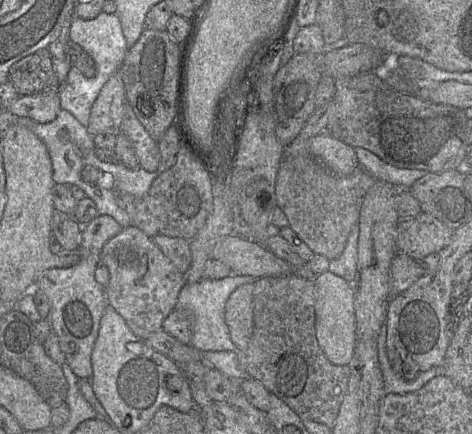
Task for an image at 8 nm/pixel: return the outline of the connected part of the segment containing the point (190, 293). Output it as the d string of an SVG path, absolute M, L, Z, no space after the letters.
M231 275L222 279L202 278L195 283L183 286L176 308L183 308L192 313L194 324L191 346L194 349L201 353L205 351L232 351L236 348L225 321L226 303L239 286L254 283L255 280L249 275Z

